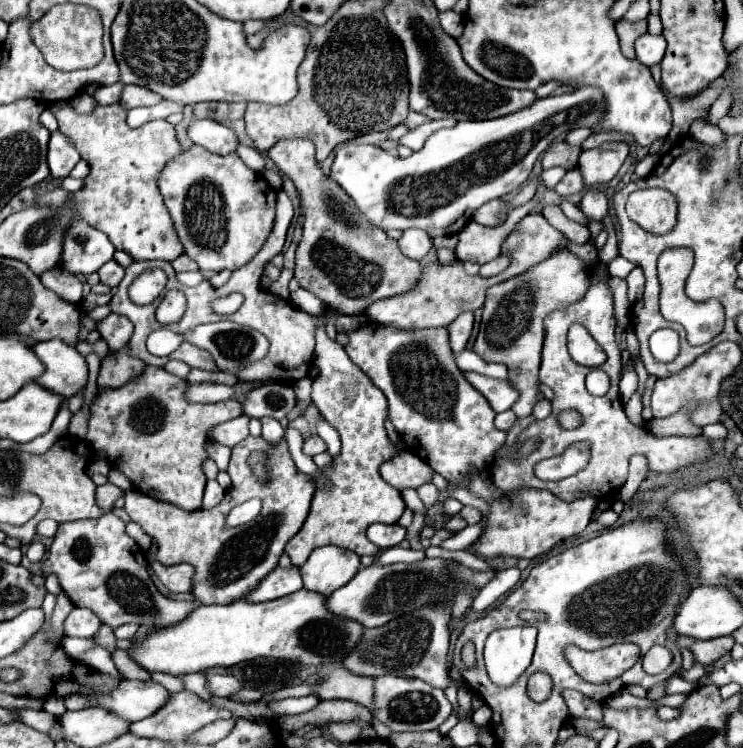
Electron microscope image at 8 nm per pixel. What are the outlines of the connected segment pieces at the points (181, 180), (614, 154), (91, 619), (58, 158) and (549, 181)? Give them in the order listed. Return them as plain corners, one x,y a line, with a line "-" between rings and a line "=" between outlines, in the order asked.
201,146
187,148
171,160
161,176
159,190
175,222
179,240
203,272
237,270
245,266
267,240
275,222
277,190
263,176
247,168
237,156
211,154
=
609,142
595,150
583,150
579,156
579,172
585,186
597,186
613,180
629,154
629,144
=
73,608
73,612
65,620
65,636
77,636
77,638
91,638
101,628
99,616
87,608
=
53,132
49,140
47,164
53,178
67,178
75,164
81,160
79,152
69,144
67,136
61,132
=
561,167
543,170
542,181
547,187
553,189
557,185
557,183
563,178
566,172
567,171

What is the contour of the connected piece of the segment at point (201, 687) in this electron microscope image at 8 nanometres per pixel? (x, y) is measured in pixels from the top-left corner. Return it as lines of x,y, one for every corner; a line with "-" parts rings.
199,672
199,674
187,674
187,676
179,676
183,680
183,686
185,690
201,696
203,700
211,700
211,692
207,692
207,680
205,680
205,674

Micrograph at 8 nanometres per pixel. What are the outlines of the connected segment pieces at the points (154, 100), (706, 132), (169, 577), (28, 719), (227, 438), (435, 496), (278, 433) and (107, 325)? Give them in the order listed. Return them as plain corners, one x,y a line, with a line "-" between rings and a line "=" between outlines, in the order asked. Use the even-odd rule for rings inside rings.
125,86
123,96
119,100
119,104
127,110
135,106
155,106
159,102
163,102
163,98
157,92
151,92
149,88
139,88
139,86
=
697,122
697,124
689,130
689,134
691,134
695,140
699,140
699,142
709,144
711,148
721,146
723,140
725,140
725,134
723,134
719,128
709,126
707,122
=
150,562
150,567
155,570
159,580
171,592
189,592
195,576
195,568
191,564
177,564
177,566
163,566
159,562
=
17,710
21,714
21,722
41,730
41,732
49,732
55,724
57,724
57,716
45,712
45,710
=
245,414
231,420
231,422
223,422
209,432
209,438
213,442
219,442
219,444
225,444
231,448
235,444
239,444
241,440
245,440
247,436
249,436
249,418
=
423,484
423,486
419,486
417,488
417,492
419,492
419,496
421,496
421,500
425,502
425,506
427,508
431,508
433,504
437,504
439,502
439,490
435,488
435,484
=
261,420
263,424
263,438
269,442
279,442
285,436
285,430
277,420
=
109,314
105,320
99,322
97,330
107,340
109,350
117,352
117,350
121,350
129,342
129,338
133,334
133,324
131,324
131,320
127,316

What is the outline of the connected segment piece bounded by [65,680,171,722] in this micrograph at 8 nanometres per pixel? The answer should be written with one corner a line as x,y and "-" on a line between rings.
121,680
119,688
113,690
109,696
87,698
87,696
75,694
75,696
65,698
65,706
67,706
67,710
103,706
131,722
137,722
137,720
143,720
143,718
155,714
159,708
163,708
163,704
167,704
167,696
171,696
171,692
151,680
147,680
147,682

